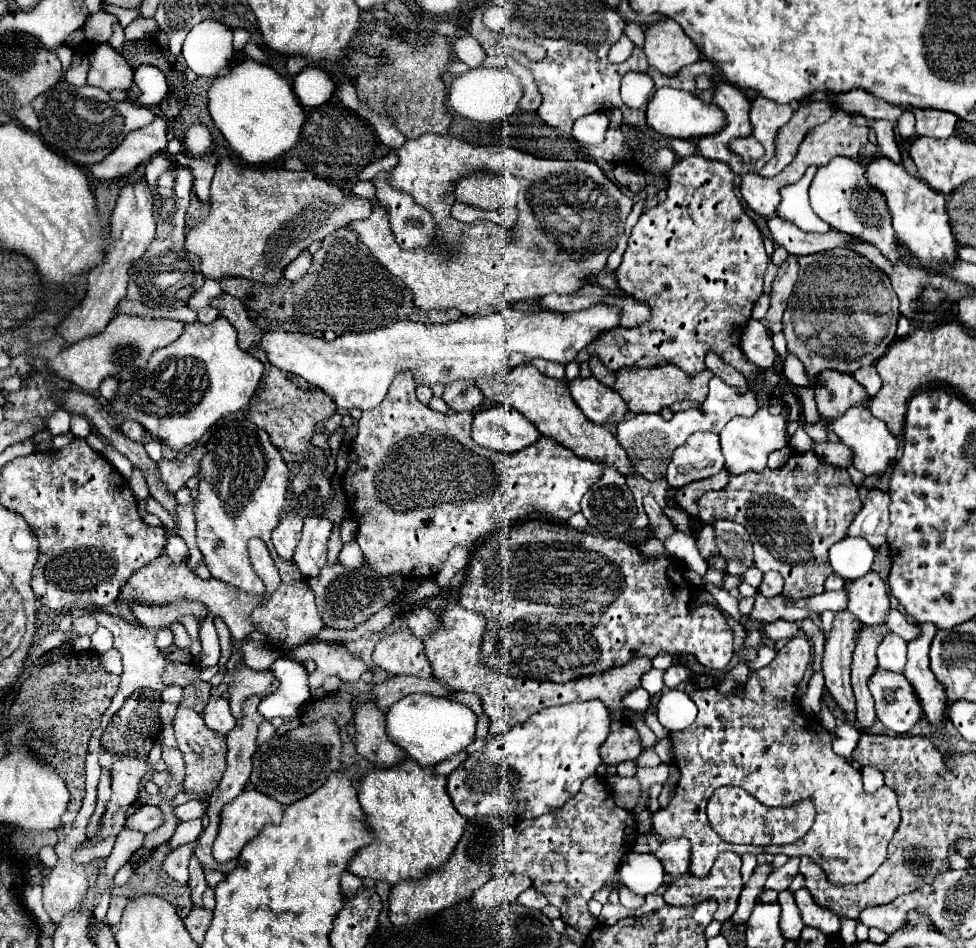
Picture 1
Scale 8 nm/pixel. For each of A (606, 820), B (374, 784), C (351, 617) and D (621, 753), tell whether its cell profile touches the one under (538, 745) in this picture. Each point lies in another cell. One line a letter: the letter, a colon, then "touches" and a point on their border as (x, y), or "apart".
A: touches (558, 807)
B: touches (451, 800)
C: apart
D: touches (601, 746)

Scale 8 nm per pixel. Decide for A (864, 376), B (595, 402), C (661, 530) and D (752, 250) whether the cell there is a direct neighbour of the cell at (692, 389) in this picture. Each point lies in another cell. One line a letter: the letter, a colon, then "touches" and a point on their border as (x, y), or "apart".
A: apart
B: touches (622, 398)
C: apart
D: touches (663, 364)

